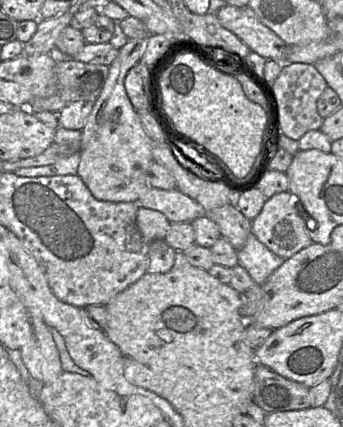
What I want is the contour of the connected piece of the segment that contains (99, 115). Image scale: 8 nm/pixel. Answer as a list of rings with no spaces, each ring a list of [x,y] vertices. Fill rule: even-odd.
[[[148,37],[129,39],[109,66],[109,75],[82,129],[77,175],[101,201],[137,202],[148,190],[147,174],[153,160],[152,141],[146,134],[125,90],[128,71],[142,58]]]

